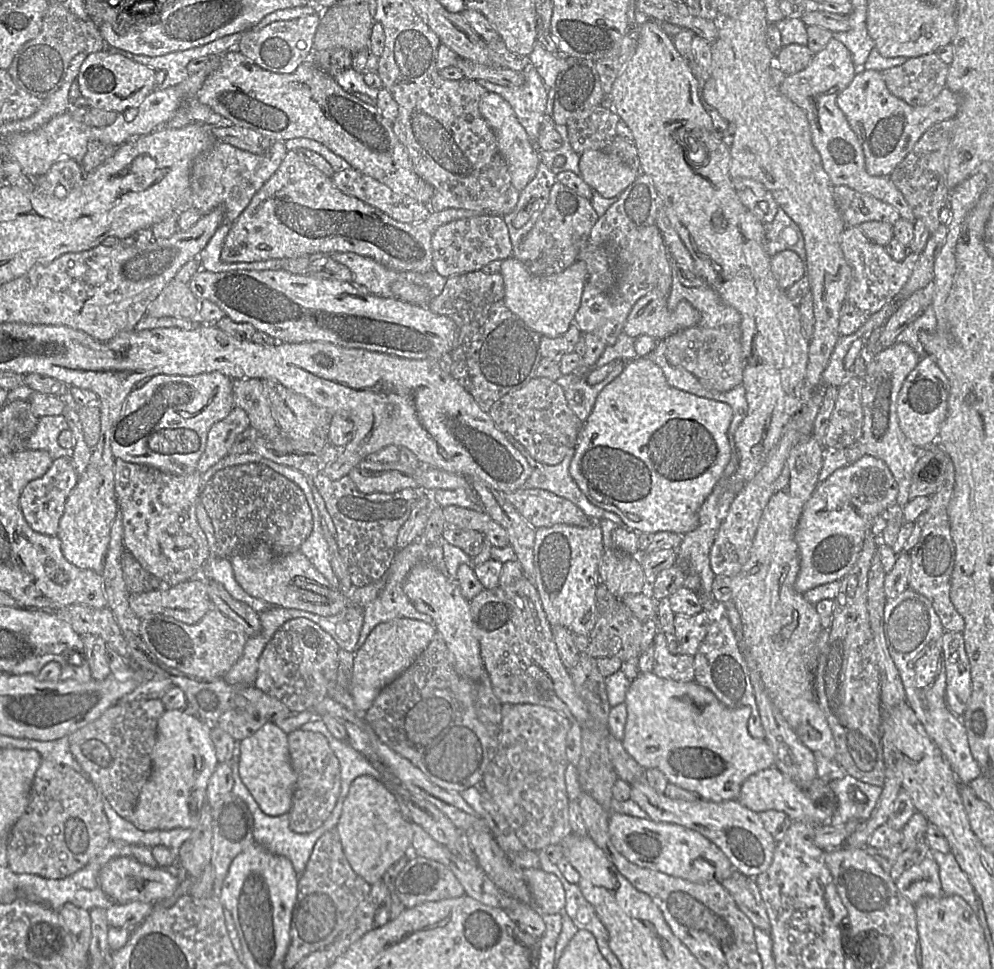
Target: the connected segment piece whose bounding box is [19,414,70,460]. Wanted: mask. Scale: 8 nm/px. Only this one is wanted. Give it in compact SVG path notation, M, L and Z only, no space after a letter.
M63 414L39 418L37 426L24 445L19 450L44 450L54 459L70 454L70 450L58 444L59 434L68 429L68 423Z

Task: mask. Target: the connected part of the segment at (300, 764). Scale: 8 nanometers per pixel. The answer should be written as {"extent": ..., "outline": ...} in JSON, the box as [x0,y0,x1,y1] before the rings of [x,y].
{"extent":[288,730,341,834],"outline":[[[294,730],[288,733],[288,747],[297,777],[289,811],[290,828],[298,834],[311,833],[324,824],[337,804],[341,790],[339,761],[327,738],[319,732]]]}

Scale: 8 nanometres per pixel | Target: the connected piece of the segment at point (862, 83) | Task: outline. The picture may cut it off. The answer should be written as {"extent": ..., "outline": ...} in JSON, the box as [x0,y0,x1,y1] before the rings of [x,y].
{"extent":[837,70,959,176],"outline":[[[858,70],[849,86],[838,93],[837,103],[862,143],[866,170],[873,176],[889,176],[928,128],[953,118],[959,110],[958,97],[947,86],[928,104],[911,106],[889,91],[877,70]]]}

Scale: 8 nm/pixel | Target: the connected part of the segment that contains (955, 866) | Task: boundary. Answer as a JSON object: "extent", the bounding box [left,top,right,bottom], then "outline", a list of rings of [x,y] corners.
{"extent":[929,851,977,913],"outline":[[[930,851],[929,857],[939,866],[939,877],[944,894],[962,897],[977,913],[977,900],[974,889],[954,855],[951,852]]]}

